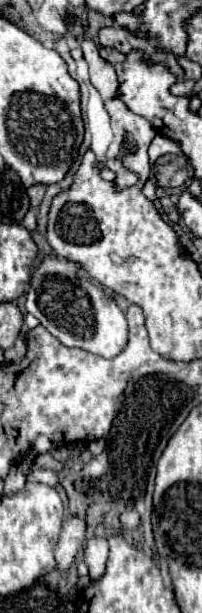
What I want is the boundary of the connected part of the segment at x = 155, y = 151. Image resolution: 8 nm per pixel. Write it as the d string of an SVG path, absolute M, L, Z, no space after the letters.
M155 136L155 140L149 146L149 158L159 158L163 154L183 154L179 144L165 136Z

